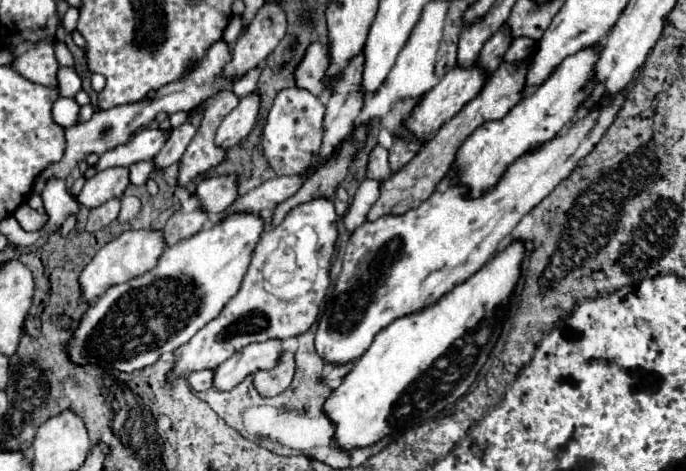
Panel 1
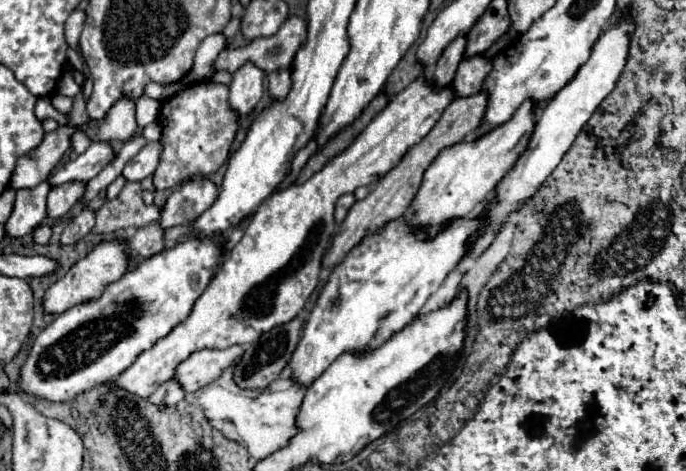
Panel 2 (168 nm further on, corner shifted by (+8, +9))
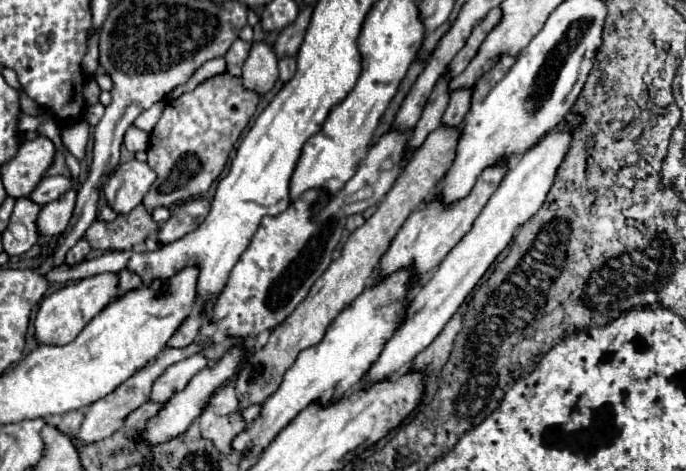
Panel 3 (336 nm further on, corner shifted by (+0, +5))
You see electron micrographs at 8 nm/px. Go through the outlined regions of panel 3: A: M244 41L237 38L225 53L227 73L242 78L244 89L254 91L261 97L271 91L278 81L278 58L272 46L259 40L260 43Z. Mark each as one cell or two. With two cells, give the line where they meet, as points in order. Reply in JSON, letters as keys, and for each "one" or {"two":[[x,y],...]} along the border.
{"A":{"two":[[253,42],[250,46],[248,57],[242,65],[242,77]]}}

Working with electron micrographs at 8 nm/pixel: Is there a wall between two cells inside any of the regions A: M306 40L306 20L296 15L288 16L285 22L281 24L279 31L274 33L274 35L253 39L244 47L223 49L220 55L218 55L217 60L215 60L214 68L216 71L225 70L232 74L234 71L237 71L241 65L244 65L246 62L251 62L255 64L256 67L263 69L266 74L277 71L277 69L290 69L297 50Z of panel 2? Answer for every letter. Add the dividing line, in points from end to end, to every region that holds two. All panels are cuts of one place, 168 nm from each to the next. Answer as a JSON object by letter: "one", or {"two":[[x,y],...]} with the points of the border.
{"A":"one"}

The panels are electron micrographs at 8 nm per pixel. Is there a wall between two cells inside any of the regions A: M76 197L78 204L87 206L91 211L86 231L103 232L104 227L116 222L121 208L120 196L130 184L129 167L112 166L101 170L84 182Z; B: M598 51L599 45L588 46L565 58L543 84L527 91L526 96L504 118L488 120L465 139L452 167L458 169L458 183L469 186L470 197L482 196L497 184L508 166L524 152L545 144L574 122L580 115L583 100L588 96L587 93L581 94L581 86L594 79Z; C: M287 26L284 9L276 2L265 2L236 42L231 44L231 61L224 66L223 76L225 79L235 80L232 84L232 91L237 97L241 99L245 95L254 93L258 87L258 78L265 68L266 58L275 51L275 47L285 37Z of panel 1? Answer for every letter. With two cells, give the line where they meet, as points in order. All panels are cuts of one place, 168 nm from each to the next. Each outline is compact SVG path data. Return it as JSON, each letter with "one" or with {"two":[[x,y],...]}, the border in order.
{"A":{"two":[[119,197],[111,197],[107,201],[89,208]]},"B":"one","C":{"two":[[265,61],[260,61],[235,80]]}}

